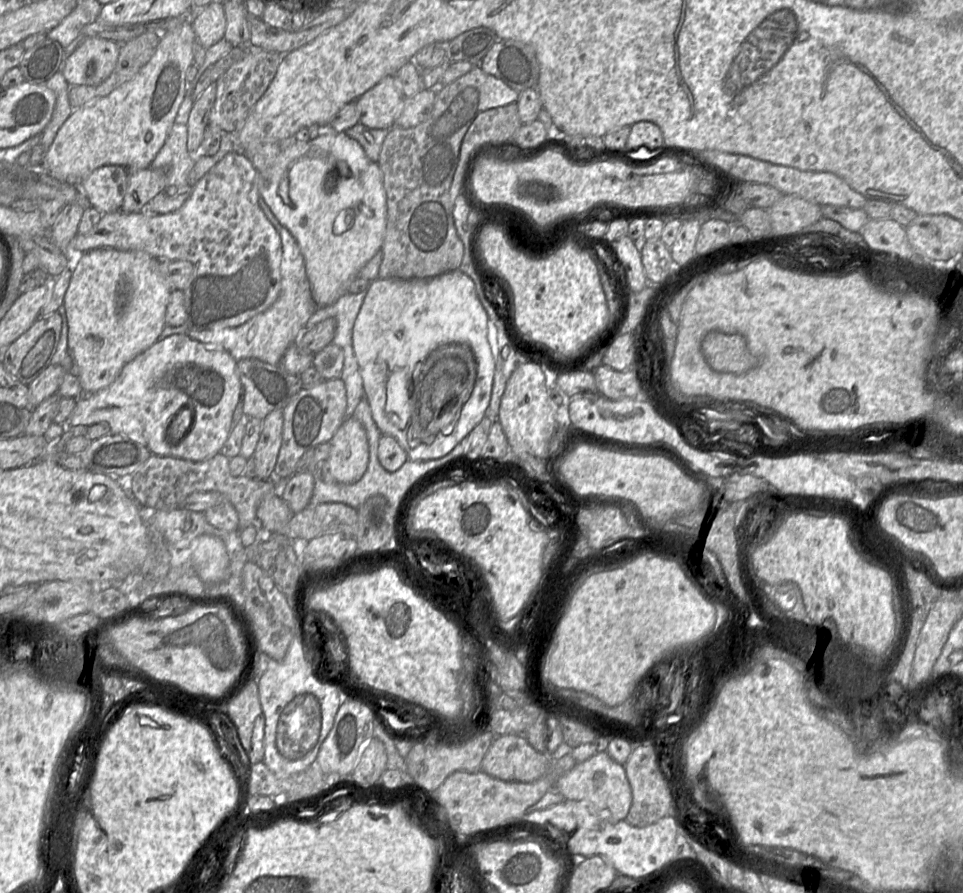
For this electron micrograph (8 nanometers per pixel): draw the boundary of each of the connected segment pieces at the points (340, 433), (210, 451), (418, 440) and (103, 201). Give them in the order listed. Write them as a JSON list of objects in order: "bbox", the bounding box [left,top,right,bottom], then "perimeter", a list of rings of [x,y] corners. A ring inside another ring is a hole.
[{"bbox":[322,417,369,483],"perimeter":[[[346,417],[330,443],[330,453],[322,467],[325,482],[354,483],[365,473],[369,460],[368,439],[362,424]]]},{"bbox":[66,334,242,461],"perimeter":[[[173,334],[159,339],[128,362],[109,386],[96,393],[79,397],[66,422],[66,427],[88,427],[96,423],[107,423],[111,433],[125,434],[138,440],[152,454],[192,461],[210,459],[221,452],[226,443],[233,428],[234,410],[241,401],[242,385],[237,373],[236,362],[230,353],[219,348],[208,348],[205,344],[191,339],[187,334]],[[185,409],[191,411],[192,422],[189,430],[179,437],[178,427],[184,418]]]},{"bbox":[352,269,495,461],"perimeter":[[[459,269],[454,270],[454,271],[448,271],[444,274],[441,274],[441,275],[433,277],[433,278],[425,278],[425,279],[382,279],[382,278],[377,278],[376,280],[372,281],[370,283],[370,285],[368,286],[365,299],[363,301],[361,309],[360,309],[358,316],[354,323],[353,335],[352,335],[353,349],[354,349],[355,355],[358,360],[359,370],[360,370],[360,374],[361,374],[362,380],[363,380],[364,398],[366,398],[367,401],[369,402],[369,405],[370,405],[371,411],[372,411],[372,417],[373,417],[378,429],[380,430],[380,432],[384,435],[394,437],[398,441],[400,446],[407,453],[408,459],[411,459],[413,461],[427,461],[427,460],[431,460],[431,459],[438,459],[438,458],[445,456],[446,454],[451,452],[453,450],[453,448],[466,435],[468,435],[471,432],[471,430],[485,416],[485,411],[489,405],[490,398],[491,398],[494,369],[495,369],[495,362],[494,362],[494,359],[493,359],[493,356],[491,353],[490,345],[487,340],[487,322],[488,322],[487,313],[477,296],[474,282],[472,281],[472,279],[469,276],[467,276],[466,274],[461,272]],[[421,410],[423,410],[422,418],[427,417],[427,420],[425,422],[427,424],[430,423],[430,425],[428,427],[423,427],[423,425],[421,425],[419,423],[418,416],[419,416]]]},{"bbox":[80,165,129,214],"perimeter":[[[105,165],[80,181],[91,205],[102,214],[119,211],[128,185],[129,171],[118,165]]]}]

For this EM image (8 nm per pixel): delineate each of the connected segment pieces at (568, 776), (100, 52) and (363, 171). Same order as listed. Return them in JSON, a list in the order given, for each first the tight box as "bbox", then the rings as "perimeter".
[{"bbox":[556,751,632,820],"perimeter":[[[607,751],[577,763],[556,782],[556,789],[568,800],[589,800],[598,808],[608,809],[614,819],[625,820],[632,804],[632,791],[624,766],[613,760]]]},{"bbox":[62,37,120,86],"perimeter":[[[85,37],[74,52],[66,57],[62,73],[70,86],[96,86],[105,81],[115,68],[120,44],[102,38]]]},{"bbox":[257,132,387,306],"perimeter":[[[345,132],[323,134],[307,142],[297,141],[293,136],[279,145],[280,154],[273,166],[257,174],[259,194],[297,241],[317,306],[329,306],[348,293],[348,285],[383,245],[387,196],[382,172],[378,163],[371,161],[362,146]]]}]

